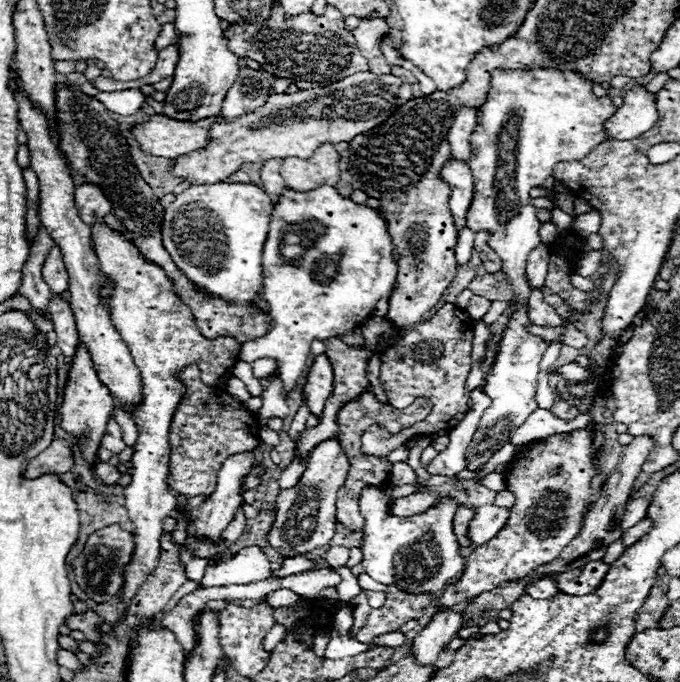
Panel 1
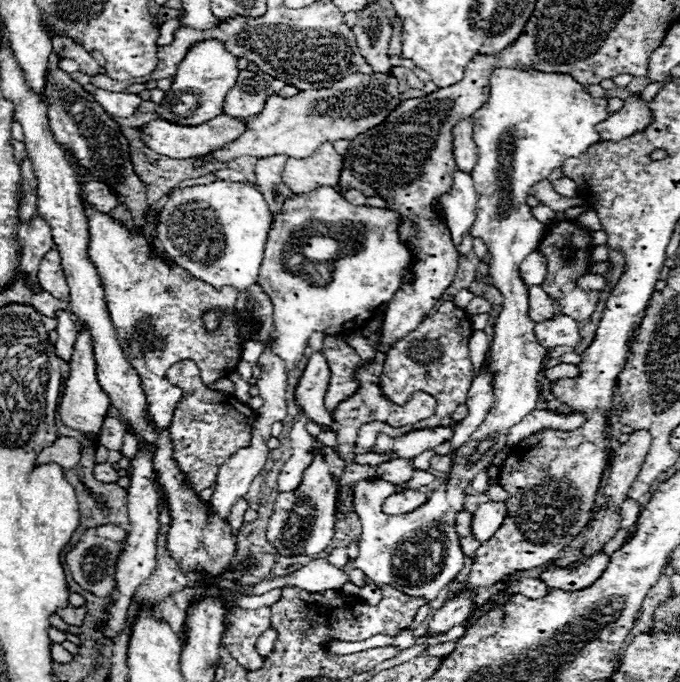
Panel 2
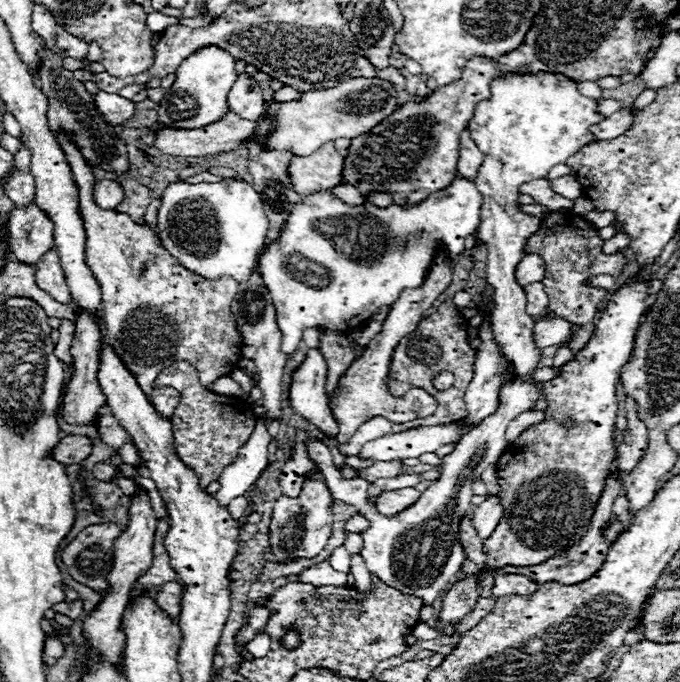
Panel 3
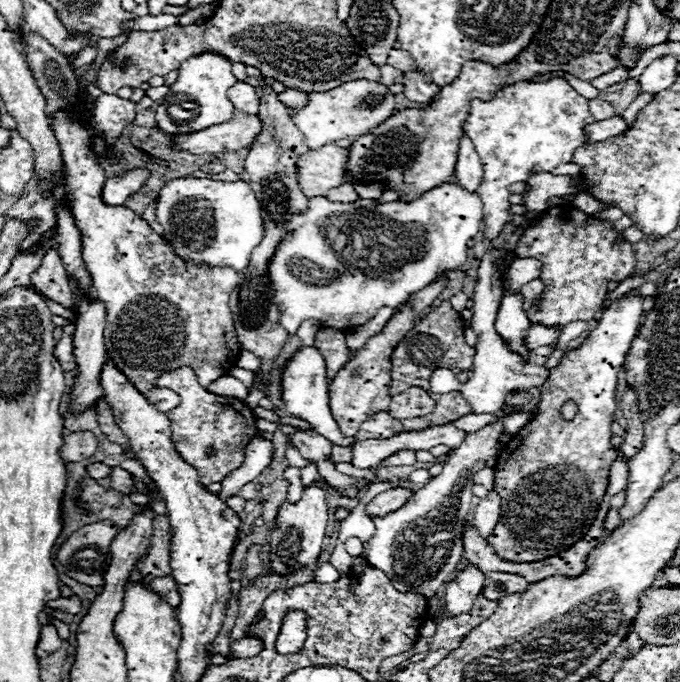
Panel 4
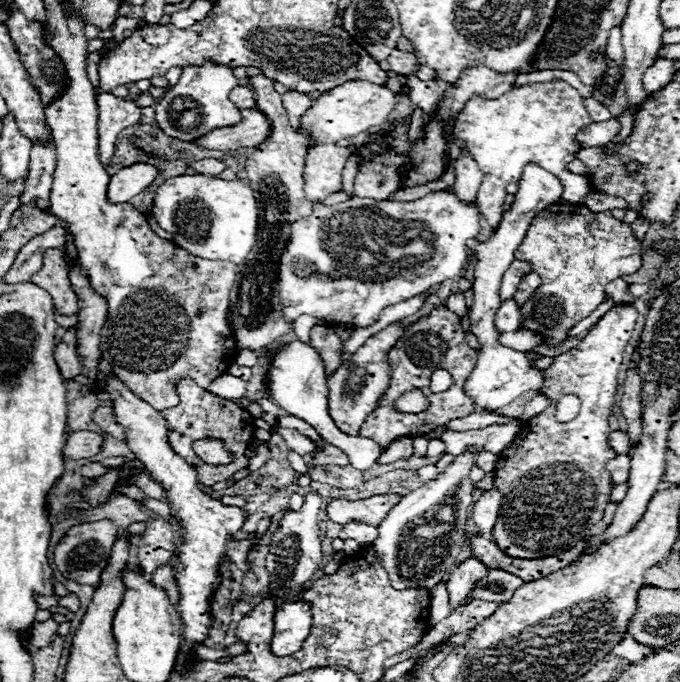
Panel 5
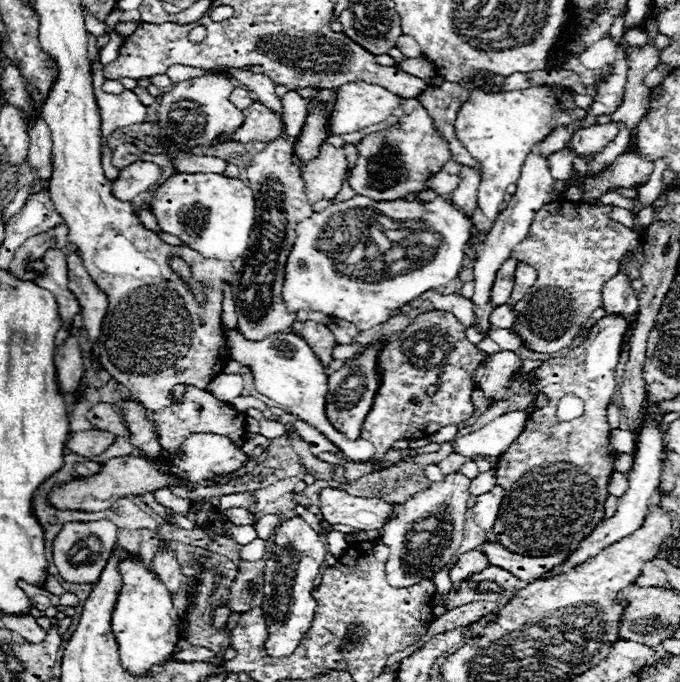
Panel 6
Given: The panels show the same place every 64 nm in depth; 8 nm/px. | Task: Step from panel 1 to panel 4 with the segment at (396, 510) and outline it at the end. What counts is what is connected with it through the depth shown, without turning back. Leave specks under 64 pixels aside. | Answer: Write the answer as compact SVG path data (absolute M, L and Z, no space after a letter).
M396 488L396 490L386 490L382 494L378 494L368 506L366 506L366 514L368 516L386 516L398 508L402 508L402 504L406 504L406 500L414 496L414 490L406 490L406 488Z

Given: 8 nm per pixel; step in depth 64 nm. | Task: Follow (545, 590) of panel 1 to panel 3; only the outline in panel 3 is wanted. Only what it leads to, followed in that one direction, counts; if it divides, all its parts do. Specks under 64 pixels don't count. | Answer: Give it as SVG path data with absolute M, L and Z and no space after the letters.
M498 574L494 576L494 590L492 596L506 596L506 594L522 594L522 596L532 596L536 592L538 584L534 580L528 580L526 576L512 576L512 574Z

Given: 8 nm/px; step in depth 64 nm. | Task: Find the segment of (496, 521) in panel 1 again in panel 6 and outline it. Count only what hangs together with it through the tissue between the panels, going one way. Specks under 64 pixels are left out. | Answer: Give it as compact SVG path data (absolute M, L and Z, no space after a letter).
M494 486L490 492L476 498L472 512L474 512L474 522L482 530L486 530L486 532L492 530L498 510L500 510L500 504L502 504L502 498L504 498L504 490L500 486Z

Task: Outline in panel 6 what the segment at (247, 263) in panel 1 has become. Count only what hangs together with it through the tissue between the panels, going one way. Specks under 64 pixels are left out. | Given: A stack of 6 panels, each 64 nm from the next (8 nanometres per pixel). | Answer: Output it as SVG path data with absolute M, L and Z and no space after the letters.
M174 174L164 184L152 192L152 214L158 220L158 226L182 240L184 246L194 248L198 254L214 260L234 262L248 248L250 232L254 226L256 200L252 190L238 178L226 178L222 174Z

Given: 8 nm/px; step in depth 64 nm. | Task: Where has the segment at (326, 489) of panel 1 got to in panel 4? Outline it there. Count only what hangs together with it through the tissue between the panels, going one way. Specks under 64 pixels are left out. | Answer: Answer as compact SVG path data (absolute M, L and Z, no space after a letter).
M306 486L302 498L296 504L282 502L278 506L278 514L276 514L276 528L272 530L270 540L268 540L272 570L276 574L288 574L288 572L294 572L294 570L298 570L302 566L316 564L318 556L322 552L322 542L326 538L326 526L328 526L328 498L326 498L326 492L320 486Z

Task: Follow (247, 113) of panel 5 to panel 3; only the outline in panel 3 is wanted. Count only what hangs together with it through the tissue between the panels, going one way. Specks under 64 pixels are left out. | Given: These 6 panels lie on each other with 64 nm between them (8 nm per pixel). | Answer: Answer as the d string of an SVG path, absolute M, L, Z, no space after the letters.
M228 112L222 120L216 120L214 124L196 128L196 130L182 130L182 128L166 128L160 126L156 132L156 148L162 150L164 154L172 154L172 156L214 156L220 152L230 152L236 150L242 140L246 140L250 136L250 132L256 132L258 124L252 120L244 120L232 112Z

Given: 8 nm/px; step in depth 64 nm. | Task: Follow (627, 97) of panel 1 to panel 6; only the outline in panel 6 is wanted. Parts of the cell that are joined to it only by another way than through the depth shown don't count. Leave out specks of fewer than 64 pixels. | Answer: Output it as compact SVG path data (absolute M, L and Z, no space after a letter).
M610 122L610 124L594 124L594 128L582 128L578 130L572 140L570 140L570 148L576 154L598 154L602 152L604 146L608 146L608 142L612 142L618 134L618 124Z

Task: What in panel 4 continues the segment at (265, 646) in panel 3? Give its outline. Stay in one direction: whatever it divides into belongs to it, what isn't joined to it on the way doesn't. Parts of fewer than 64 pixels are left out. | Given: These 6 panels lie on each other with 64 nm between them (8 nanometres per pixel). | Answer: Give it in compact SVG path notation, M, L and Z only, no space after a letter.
M242 638L242 640L236 640L232 644L232 656L234 658L252 658L256 654L260 654L264 648L262 640L256 640L256 638Z

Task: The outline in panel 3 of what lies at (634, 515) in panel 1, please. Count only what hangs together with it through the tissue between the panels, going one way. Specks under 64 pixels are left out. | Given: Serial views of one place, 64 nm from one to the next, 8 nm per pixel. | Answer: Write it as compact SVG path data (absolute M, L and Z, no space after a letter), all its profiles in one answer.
M620 494L616 500L614 500L614 506L612 506L612 514L622 522L622 524L630 524L632 520L632 514L626 514L630 508L630 502L624 494Z

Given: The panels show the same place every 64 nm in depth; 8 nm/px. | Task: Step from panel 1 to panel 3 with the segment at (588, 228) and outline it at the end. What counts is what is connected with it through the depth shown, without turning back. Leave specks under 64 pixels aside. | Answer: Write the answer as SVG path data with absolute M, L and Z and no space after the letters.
M588 212L584 218L590 220L590 224L594 224L596 228L604 228L612 222L612 214L608 212Z

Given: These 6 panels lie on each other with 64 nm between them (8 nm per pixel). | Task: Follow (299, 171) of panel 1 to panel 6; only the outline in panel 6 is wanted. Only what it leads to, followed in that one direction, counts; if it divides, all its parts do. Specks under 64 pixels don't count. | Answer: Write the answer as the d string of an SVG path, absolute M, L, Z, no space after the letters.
M322 144L320 154L304 166L304 190L306 198L314 204L318 200L334 198L340 192L346 174L346 156L342 148Z

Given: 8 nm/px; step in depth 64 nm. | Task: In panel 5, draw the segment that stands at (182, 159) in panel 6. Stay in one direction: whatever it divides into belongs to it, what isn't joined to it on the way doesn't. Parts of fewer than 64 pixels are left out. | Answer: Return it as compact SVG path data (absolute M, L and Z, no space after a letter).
M200 160L200 162L194 162L192 168L200 174L220 174L226 170L226 164L220 162L220 160Z

